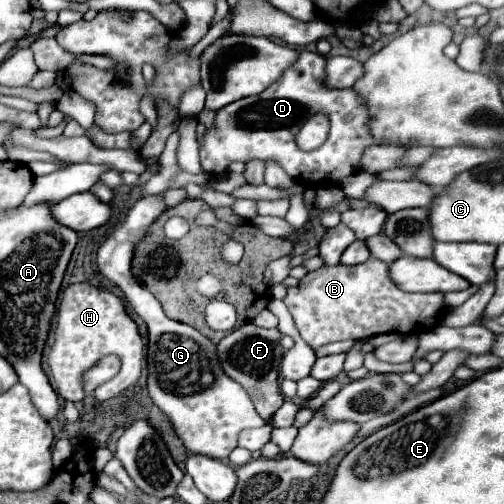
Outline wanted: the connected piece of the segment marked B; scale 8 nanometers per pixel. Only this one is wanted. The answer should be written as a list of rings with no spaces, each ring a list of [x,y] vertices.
[[[370,258],[356,266],[322,266],[308,272],[298,286],[288,288],[284,298],[302,340],[310,348],[320,348],[336,340],[360,340],[374,334],[430,330],[444,310],[444,294],[412,294],[400,290],[388,276],[388,264]]]

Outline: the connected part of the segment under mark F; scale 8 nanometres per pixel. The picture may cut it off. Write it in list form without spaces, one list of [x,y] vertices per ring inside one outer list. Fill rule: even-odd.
[[[248,322],[242,324],[238,330],[234,330],[232,334],[228,334],[226,338],[222,338],[218,344],[218,358],[224,372],[248,390],[258,414],[268,424],[272,420],[272,414],[284,404],[284,396],[278,384],[278,368],[280,368],[280,358],[284,354],[280,338],[282,332],[278,328],[260,328]]]

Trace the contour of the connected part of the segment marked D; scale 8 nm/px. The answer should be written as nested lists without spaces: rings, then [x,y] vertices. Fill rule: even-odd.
[[[300,52],[300,58],[290,66],[284,76],[268,90],[256,96],[236,100],[216,112],[216,128],[208,130],[200,142],[202,168],[210,176],[224,174],[230,162],[248,160],[276,160],[288,176],[306,184],[332,184],[338,186],[346,176],[360,170],[362,152],[368,146],[376,146],[378,140],[368,130],[368,106],[352,90],[332,90],[324,86],[326,58],[314,52]],[[312,114],[326,114],[330,120],[328,140],[312,152],[304,152],[296,146],[296,134],[304,120]]]

